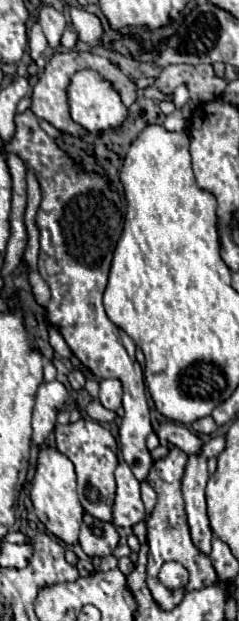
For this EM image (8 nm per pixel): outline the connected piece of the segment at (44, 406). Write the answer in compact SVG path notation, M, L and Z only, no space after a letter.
M59 381L41 383L33 409L33 443L43 445L45 437L53 431L57 413L67 401L67 389Z

